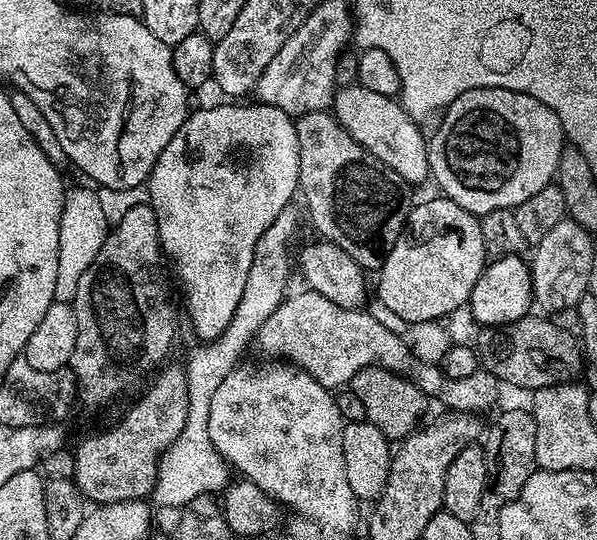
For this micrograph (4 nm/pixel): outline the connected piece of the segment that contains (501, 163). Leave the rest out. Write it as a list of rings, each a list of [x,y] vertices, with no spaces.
[[[470,89],[444,108],[439,119],[436,132],[428,139],[428,169],[431,178],[434,183],[436,179],[447,198],[462,205],[462,209],[471,215],[479,217],[494,209],[515,209],[522,205],[522,201],[534,197],[538,189],[546,189],[555,180],[558,157],[565,149],[566,136],[558,113],[542,105],[542,101],[510,89]]]

